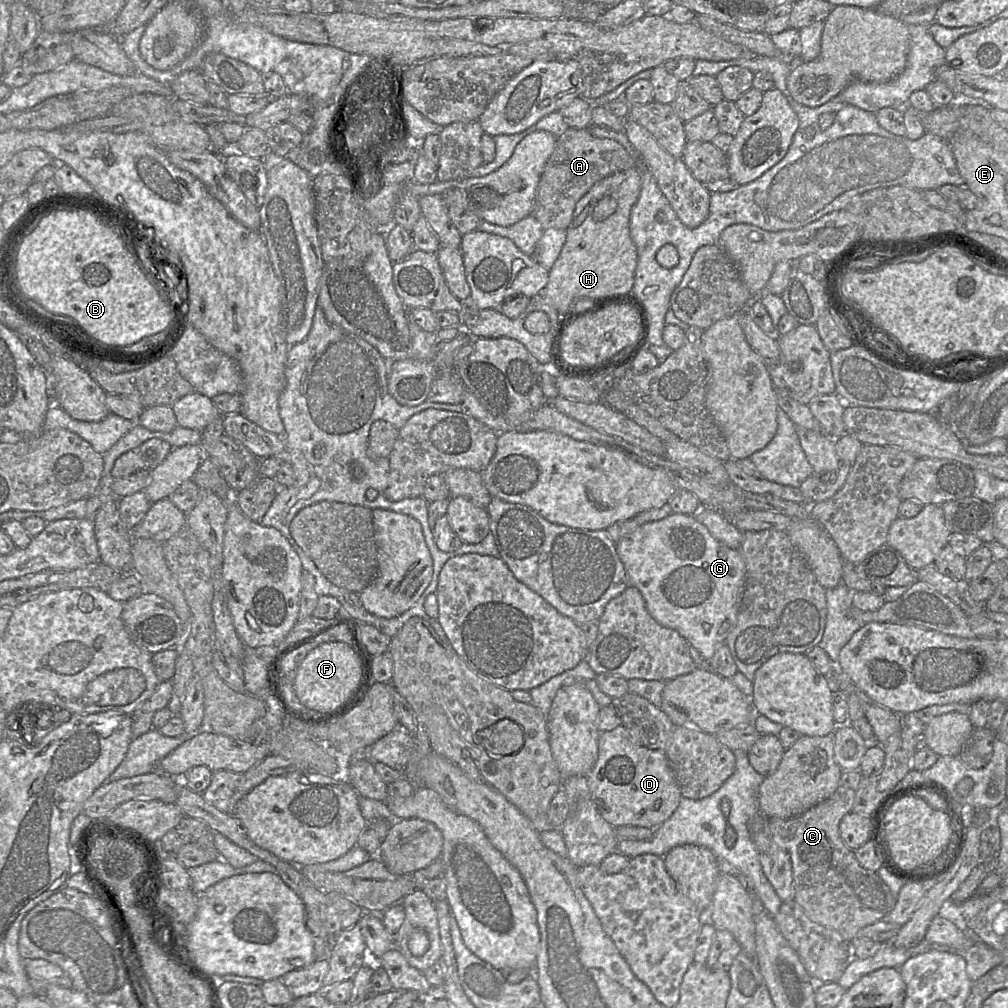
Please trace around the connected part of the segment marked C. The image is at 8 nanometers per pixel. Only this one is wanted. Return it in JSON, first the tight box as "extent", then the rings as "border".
{"extent":[769,785,897,942],"border":[[[840,785],[830,798],[799,816],[789,819],[769,819],[769,829],[774,842],[787,850],[791,858],[795,889],[794,900],[812,921],[839,932],[847,942],[851,942],[863,927],[886,917],[897,901],[876,872],[867,870],[860,865],[854,851],[846,846],[840,835],[840,822],[846,814],[852,811],[854,799],[855,791]]]}

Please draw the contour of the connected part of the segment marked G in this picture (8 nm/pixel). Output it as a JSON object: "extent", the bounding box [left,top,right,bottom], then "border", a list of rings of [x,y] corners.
{"extent":[616,513,746,663],"border":[[[672,513],[661,520],[647,522],[637,527],[634,531],[617,542],[616,548],[618,556],[626,570],[628,586],[634,586],[640,591],[649,614],[660,625],[676,630],[687,640],[690,646],[694,647],[701,654],[706,663],[708,663],[713,657],[717,647],[725,643],[727,636],[736,626],[746,579],[746,565],[740,551],[738,549],[732,549],[714,538],[708,528],[698,522],[694,515],[676,513]]]}

